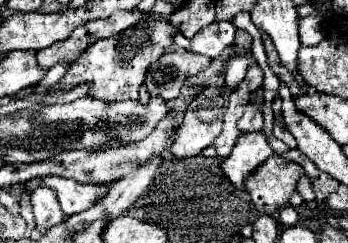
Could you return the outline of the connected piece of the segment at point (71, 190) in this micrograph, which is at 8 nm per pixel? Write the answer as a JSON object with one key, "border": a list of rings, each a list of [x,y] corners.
{"border":[[[43,176],[43,178],[33,178],[27,186],[35,188],[37,184],[45,184],[51,186],[57,192],[59,204],[63,208],[63,212],[67,216],[83,212],[91,206],[95,206],[105,194],[107,194],[107,186],[93,186],[93,184],[79,184],[75,180],[67,180],[67,178],[59,178],[59,176]]]}

